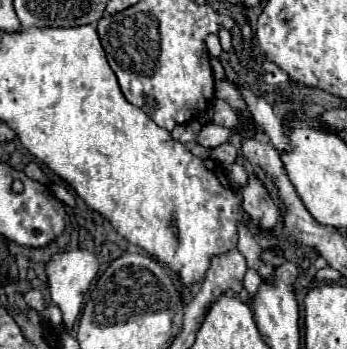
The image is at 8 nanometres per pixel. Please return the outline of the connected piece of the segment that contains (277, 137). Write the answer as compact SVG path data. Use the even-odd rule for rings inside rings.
M241 86L239 90L241 90L241 98L245 100L247 110L251 112L253 120L259 122L259 124L265 128L267 136L271 138L271 144L279 150L279 154L283 154L283 152L291 152L289 138L283 134L283 124L281 124L279 118L273 114L271 106L269 106L263 98L255 96L247 86Z

